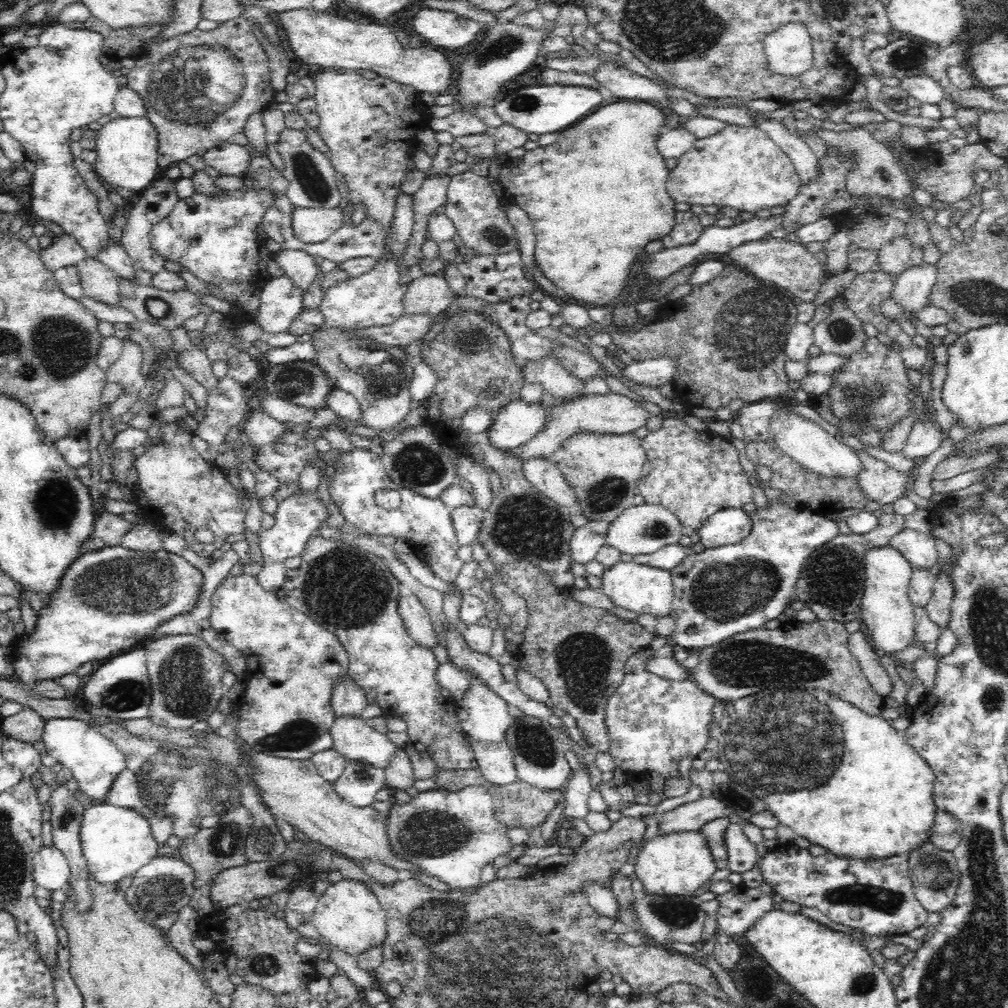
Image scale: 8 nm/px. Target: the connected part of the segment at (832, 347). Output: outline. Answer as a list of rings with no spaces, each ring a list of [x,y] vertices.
[[[841,295],[831,299],[832,302],[828,304],[831,308],[830,315],[820,323],[810,323],[814,345],[820,348],[823,354],[851,356],[854,352],[864,348],[864,344],[868,342],[868,337],[862,329],[863,321],[849,309]]]

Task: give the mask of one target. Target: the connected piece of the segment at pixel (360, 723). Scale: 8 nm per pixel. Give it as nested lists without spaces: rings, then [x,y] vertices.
[[[340,716],[331,728],[332,750],[347,761],[362,761],[374,768],[390,766],[398,746],[386,734],[378,733],[359,716]]]

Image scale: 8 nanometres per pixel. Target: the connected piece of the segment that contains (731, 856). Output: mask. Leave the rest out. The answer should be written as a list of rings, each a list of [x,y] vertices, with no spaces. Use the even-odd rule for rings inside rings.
[[[730,824],[724,835],[726,852],[728,853],[728,866],[731,872],[742,874],[756,866],[759,859],[756,845],[750,842],[743,833],[743,826]]]

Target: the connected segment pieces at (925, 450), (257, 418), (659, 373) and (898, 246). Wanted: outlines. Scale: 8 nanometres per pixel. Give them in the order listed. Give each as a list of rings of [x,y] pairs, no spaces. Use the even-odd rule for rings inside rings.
[[[920,421],[913,424],[903,447],[900,448],[901,454],[906,458],[926,458],[942,444],[942,434],[931,421]]]
[[[254,410],[250,412],[247,420],[241,425],[249,442],[258,446],[268,446],[280,440],[280,436],[289,430],[284,423],[270,418],[265,412]]]
[[[668,356],[648,357],[641,361],[634,361],[630,365],[621,365],[622,376],[638,384],[660,388],[670,383],[678,368],[678,359]]]
[[[908,235],[896,236],[896,239],[884,244],[877,252],[876,262],[880,265],[880,271],[898,279],[900,274],[904,274],[910,268],[912,250],[914,247]]]

